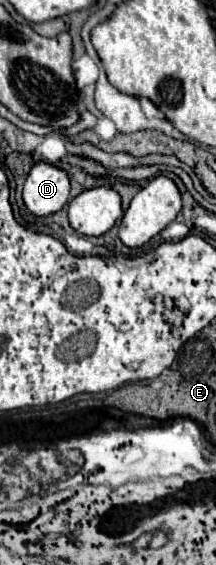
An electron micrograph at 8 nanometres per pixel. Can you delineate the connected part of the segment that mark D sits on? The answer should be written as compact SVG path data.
M36 162L24 182L24 204L34 216L48 216L58 212L70 196L70 178L46 162Z

